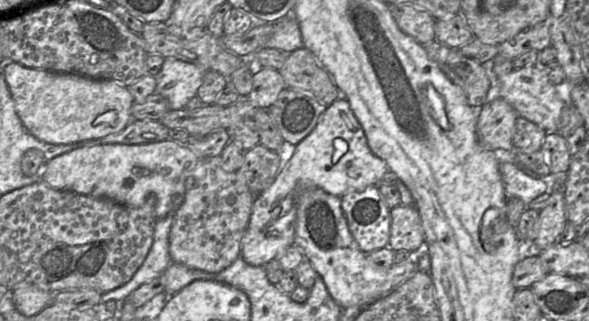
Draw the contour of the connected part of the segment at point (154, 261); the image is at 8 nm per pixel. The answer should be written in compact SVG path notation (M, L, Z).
M184 194L173 195L172 207L167 216L156 219L153 243L142 265L127 283L102 294L100 304L105 304L110 300L124 301L139 286L160 276L173 263L169 253L169 233L173 218L183 200Z

